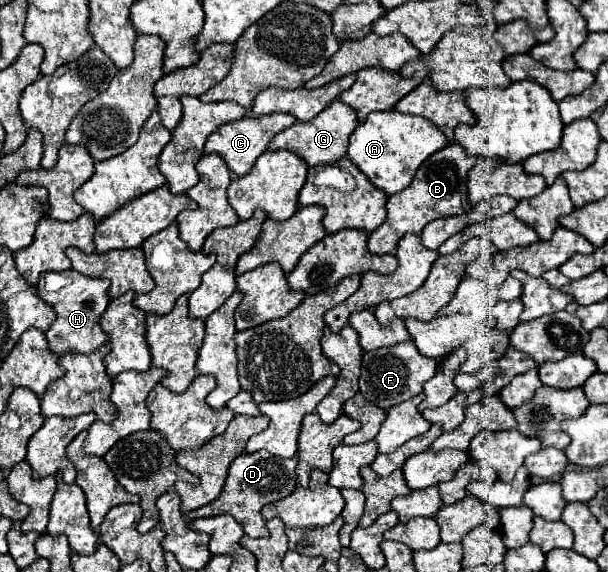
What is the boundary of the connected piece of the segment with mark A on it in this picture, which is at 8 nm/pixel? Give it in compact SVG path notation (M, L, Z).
M397 110L371 112L363 124L355 128L349 138L347 158L385 194L399 192L413 182L417 168L435 152L445 148L449 140L429 120L421 116L407 116Z

